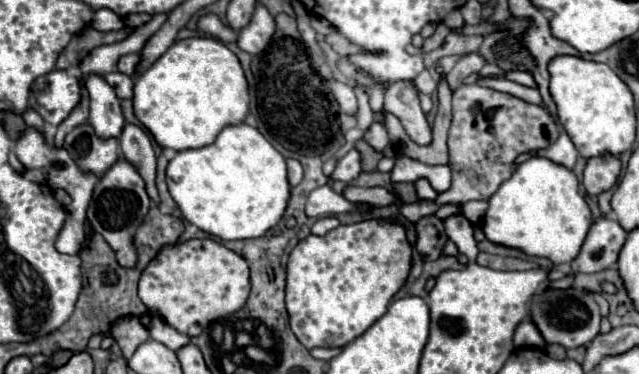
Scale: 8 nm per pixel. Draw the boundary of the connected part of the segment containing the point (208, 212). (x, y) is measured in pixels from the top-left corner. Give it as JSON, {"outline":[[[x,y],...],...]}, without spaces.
{"outline":[[[248,124],[226,126],[218,138],[204,148],[180,150],[166,168],[166,182],[174,202],[182,210],[182,216],[190,224],[222,240],[246,240],[264,236],[280,222],[290,198],[286,158],[256,128]]]}

